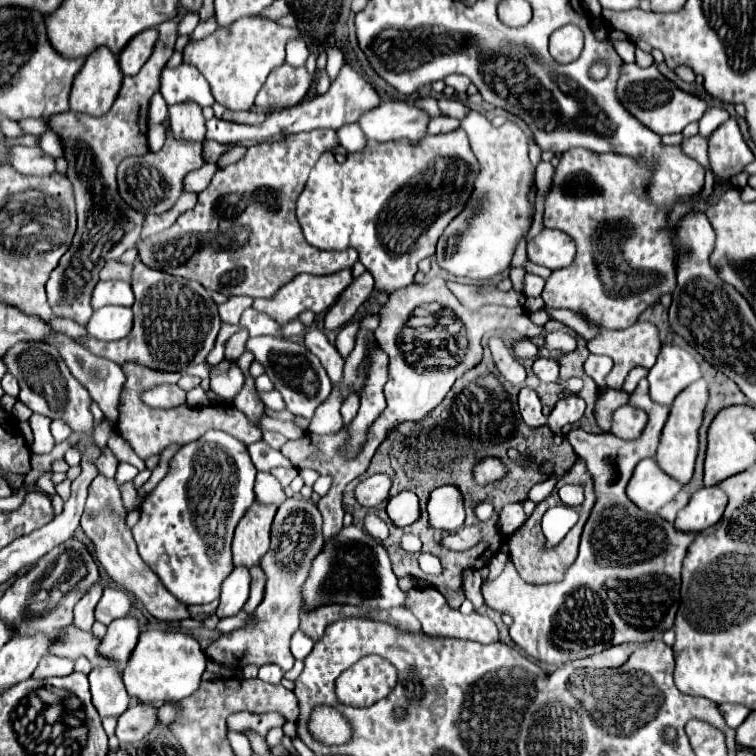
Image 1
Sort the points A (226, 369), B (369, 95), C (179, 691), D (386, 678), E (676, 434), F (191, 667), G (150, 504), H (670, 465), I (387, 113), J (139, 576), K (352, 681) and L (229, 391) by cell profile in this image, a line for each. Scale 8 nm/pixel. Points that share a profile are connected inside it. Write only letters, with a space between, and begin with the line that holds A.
A L
B
C F
D K
E H
G
I
J

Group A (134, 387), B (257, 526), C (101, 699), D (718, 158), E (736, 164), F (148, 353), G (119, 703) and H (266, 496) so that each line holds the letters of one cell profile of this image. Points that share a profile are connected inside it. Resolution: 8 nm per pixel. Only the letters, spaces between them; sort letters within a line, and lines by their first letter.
A
B
C G
D E
F
H

